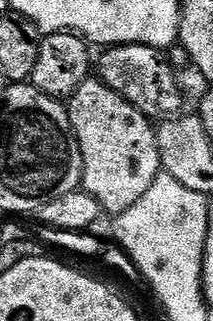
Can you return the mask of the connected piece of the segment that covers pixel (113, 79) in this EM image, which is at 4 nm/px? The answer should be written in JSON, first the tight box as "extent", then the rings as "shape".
{"extent":[97,42,184,120],"shape":[[[134,42],[128,46],[113,46],[102,51],[97,58],[98,77],[117,96],[129,100],[133,108],[152,120],[174,118],[184,109],[183,90],[179,87],[179,78],[175,70],[166,62],[164,55],[158,50],[142,46]]]}

